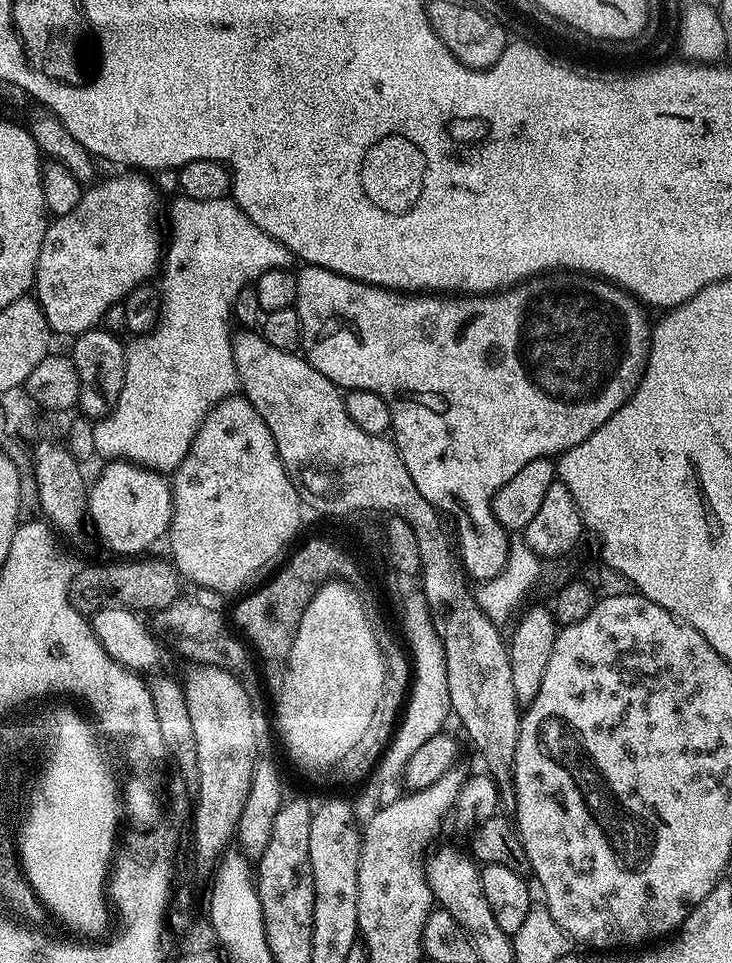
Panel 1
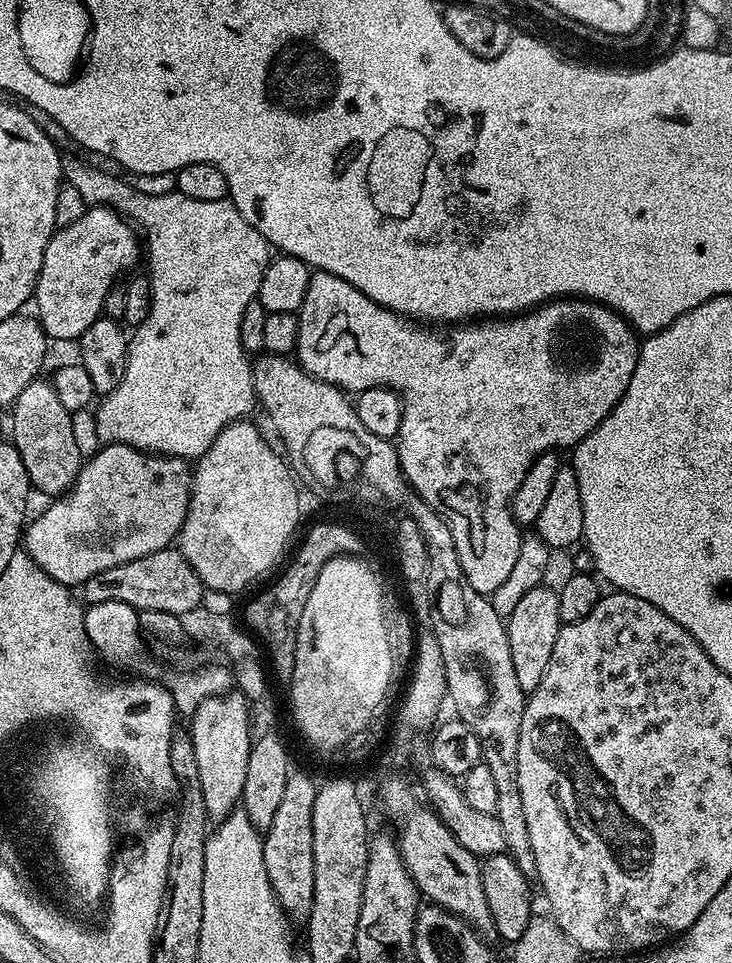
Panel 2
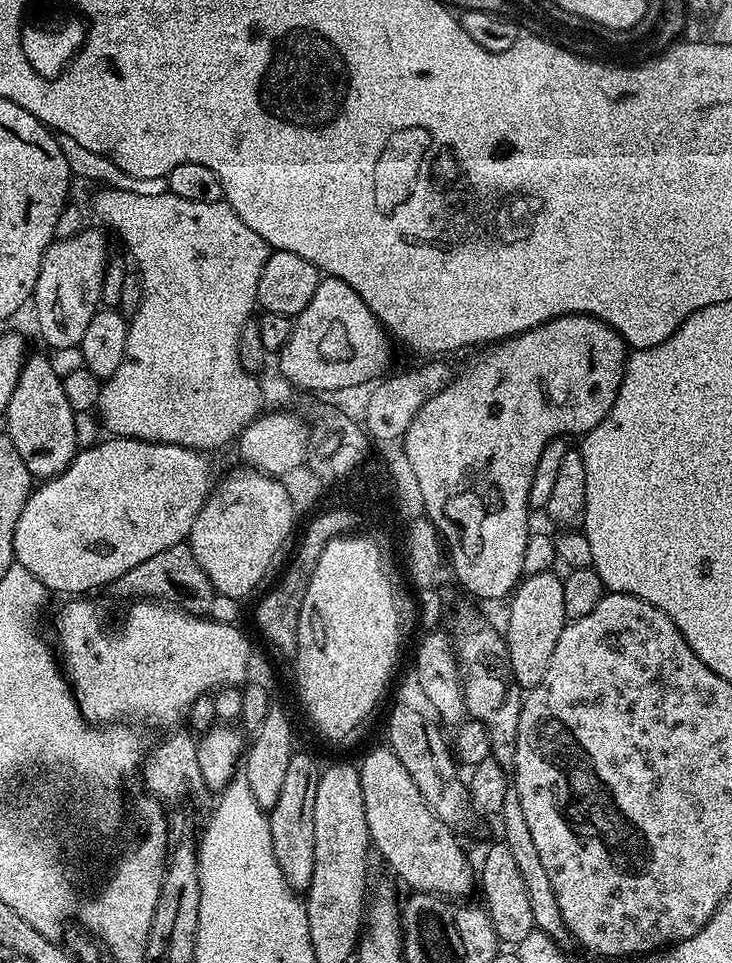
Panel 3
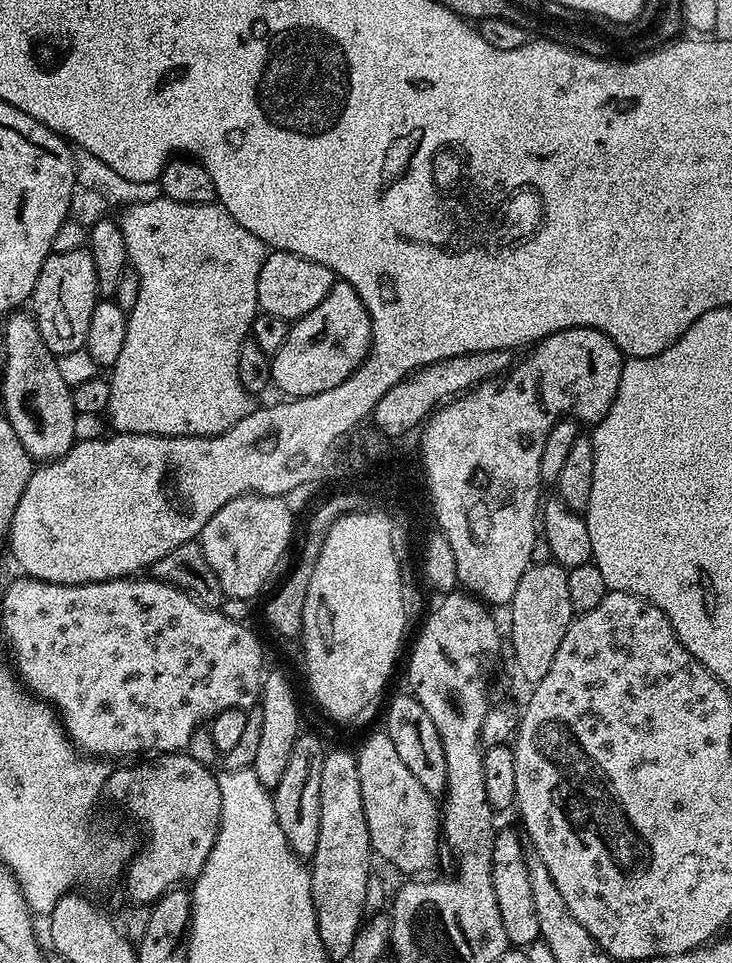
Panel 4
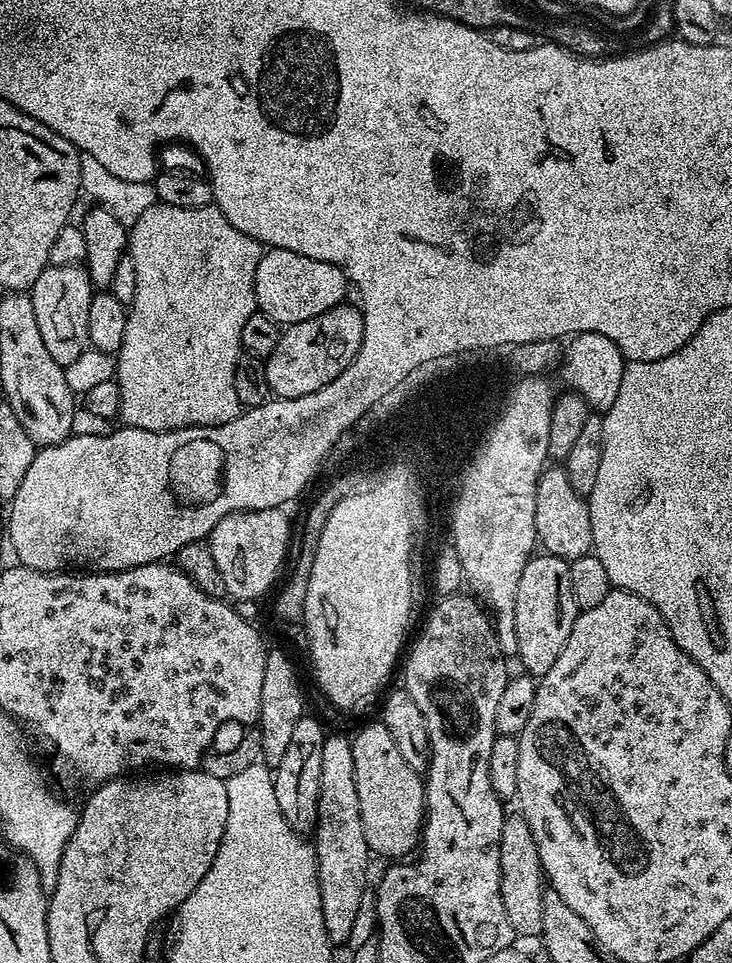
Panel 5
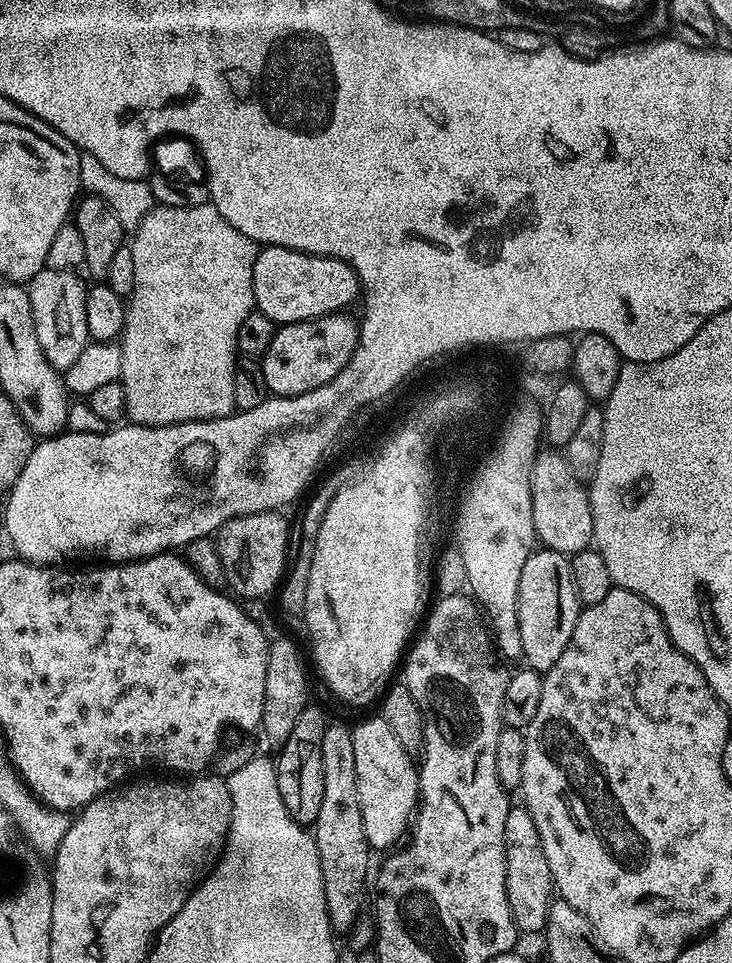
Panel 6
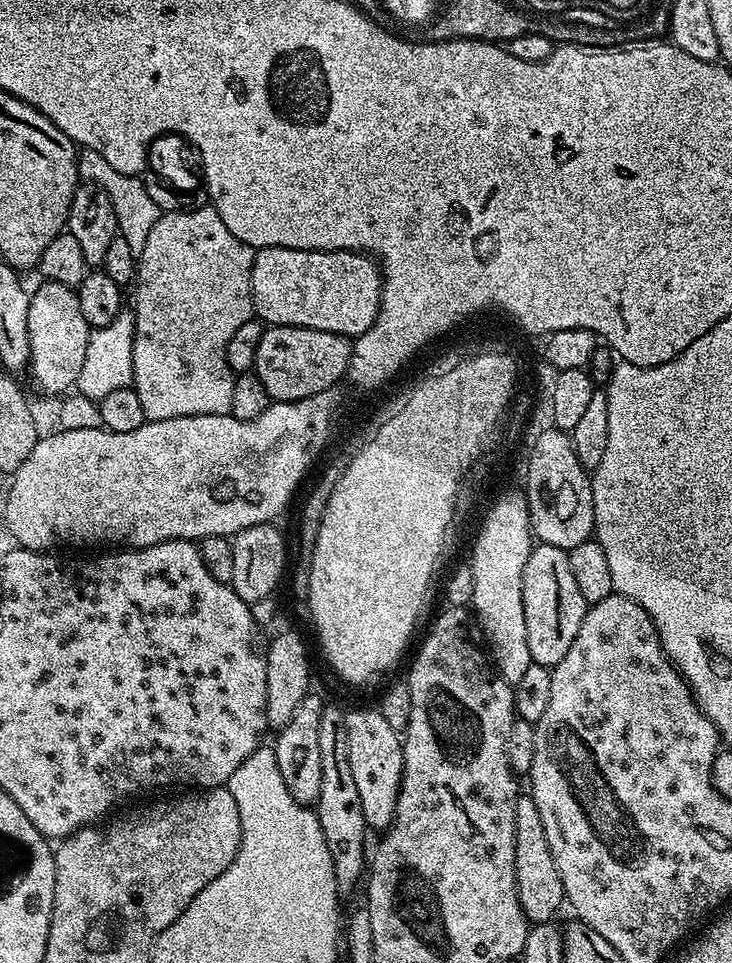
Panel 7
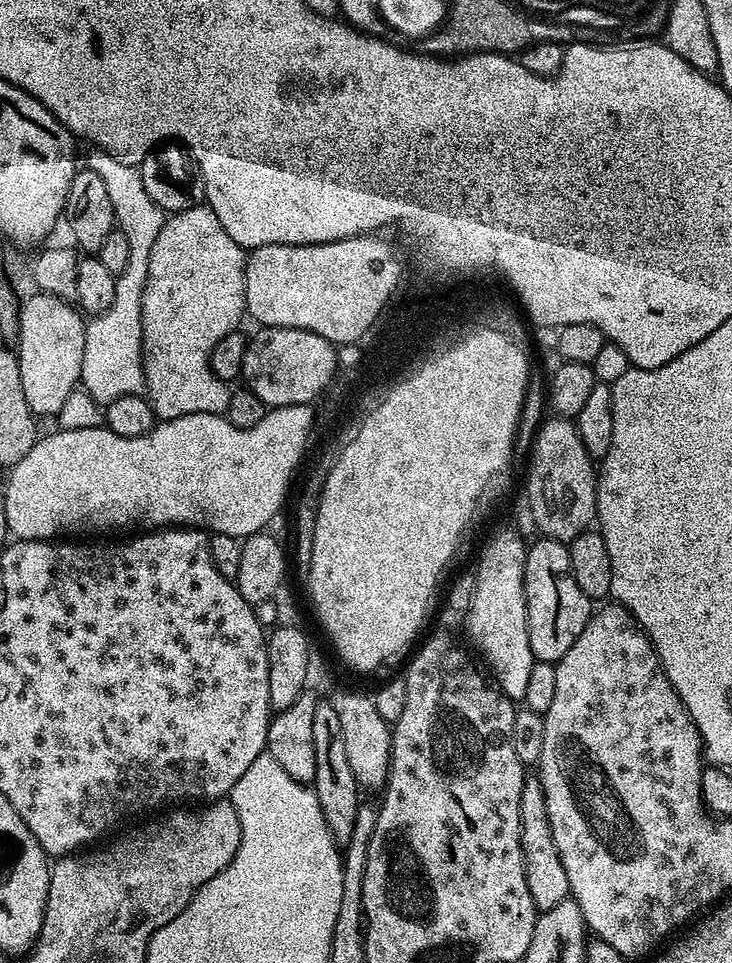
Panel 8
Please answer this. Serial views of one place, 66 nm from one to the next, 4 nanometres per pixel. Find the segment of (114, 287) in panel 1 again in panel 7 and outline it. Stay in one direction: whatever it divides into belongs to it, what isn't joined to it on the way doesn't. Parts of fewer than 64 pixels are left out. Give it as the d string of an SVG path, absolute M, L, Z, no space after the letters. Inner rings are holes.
M44 280L29 295L30 314L30 373L44 392L64 394L75 385L82 361L86 359L86 342L90 331L86 318L82 318L82 306L78 306L76 288Z

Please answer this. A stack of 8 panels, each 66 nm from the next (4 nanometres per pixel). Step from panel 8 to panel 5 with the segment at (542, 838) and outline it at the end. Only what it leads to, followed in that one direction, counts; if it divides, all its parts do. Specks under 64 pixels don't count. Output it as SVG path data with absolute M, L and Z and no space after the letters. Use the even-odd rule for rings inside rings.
M522 814L505 815L500 839L500 885L502 886L502 906L506 906L506 918L517 937L541 935L542 898L546 889L544 867L538 858L538 846L530 826Z

